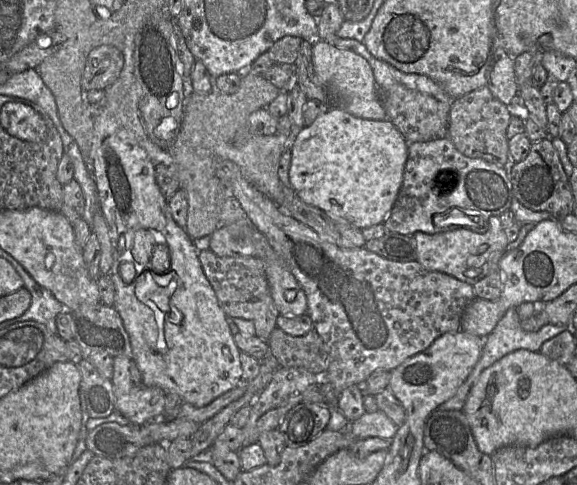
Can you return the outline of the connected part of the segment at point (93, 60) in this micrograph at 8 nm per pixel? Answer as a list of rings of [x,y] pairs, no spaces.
[[[102,45],[92,49],[82,73],[83,91],[105,90],[118,78],[123,64],[122,53],[112,45]]]

